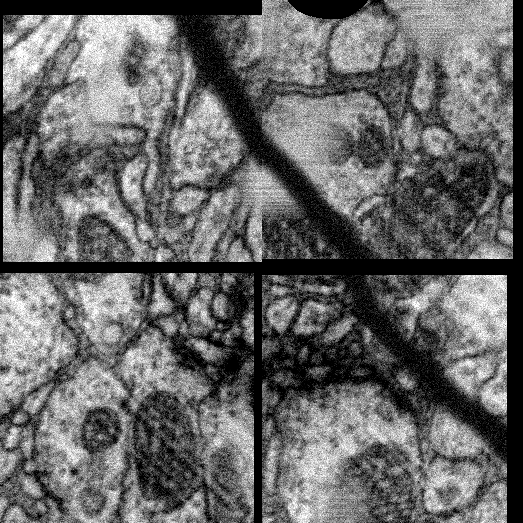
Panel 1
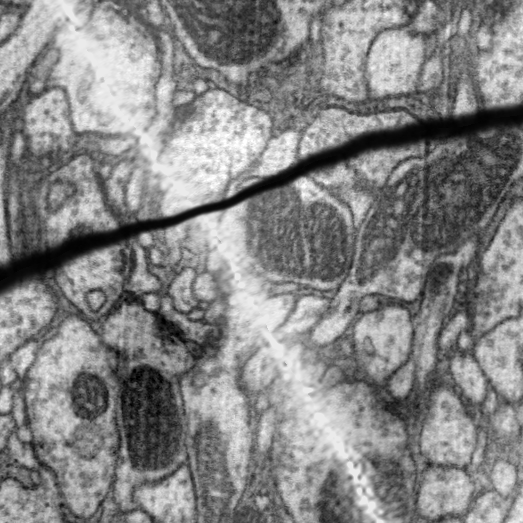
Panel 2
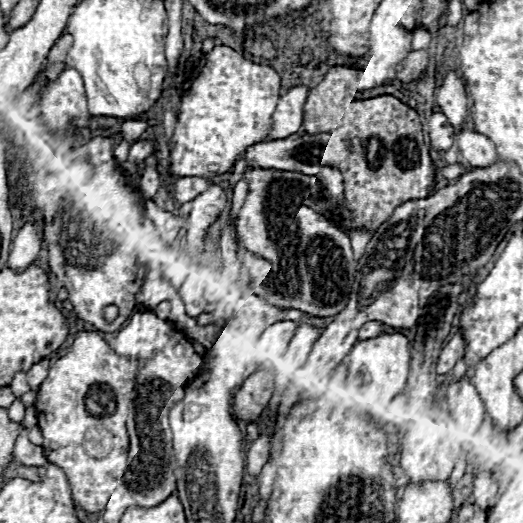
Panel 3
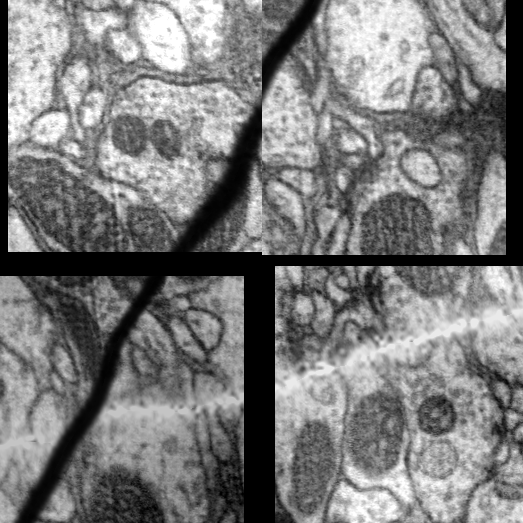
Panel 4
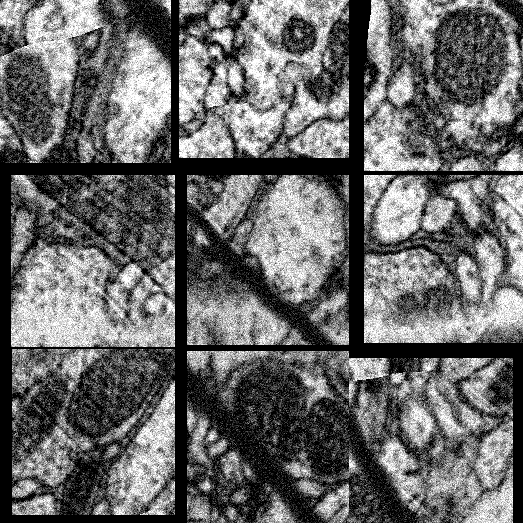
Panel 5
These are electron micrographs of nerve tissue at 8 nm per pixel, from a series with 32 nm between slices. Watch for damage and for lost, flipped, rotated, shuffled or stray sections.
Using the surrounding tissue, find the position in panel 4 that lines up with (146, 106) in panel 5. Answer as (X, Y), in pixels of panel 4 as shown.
(168, 482)

